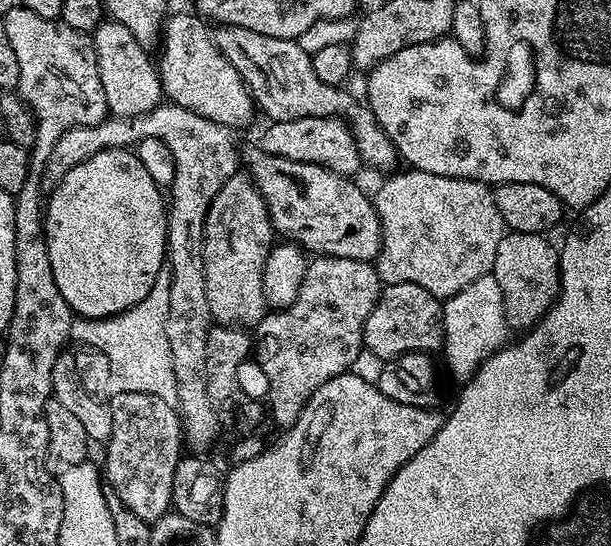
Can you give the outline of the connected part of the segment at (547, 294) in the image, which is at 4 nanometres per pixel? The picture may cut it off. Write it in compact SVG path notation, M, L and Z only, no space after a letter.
M506 231L499 242L491 275L499 282L510 329L528 330L549 311L561 290L561 258L540 232Z

